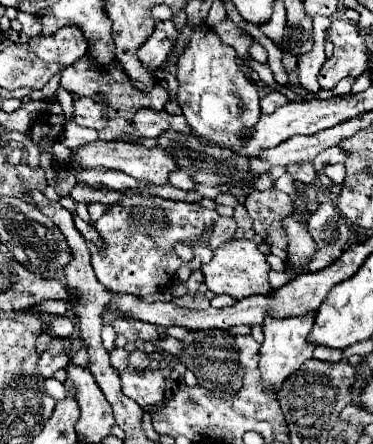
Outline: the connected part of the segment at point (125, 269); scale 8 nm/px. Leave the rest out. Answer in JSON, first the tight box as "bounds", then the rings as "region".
{"bounds":[86,195,220,295],"region":[[[122,195],[118,203],[112,203],[106,213],[94,223],[96,231],[102,235],[102,243],[86,243],[92,253],[92,267],[98,281],[116,293],[148,295],[166,291],[174,283],[176,269],[184,261],[176,255],[176,243],[192,243],[194,257],[204,265],[210,261],[210,245],[204,241],[206,229],[212,229],[220,219],[216,209],[206,209],[200,203],[174,201],[152,195]]]}

